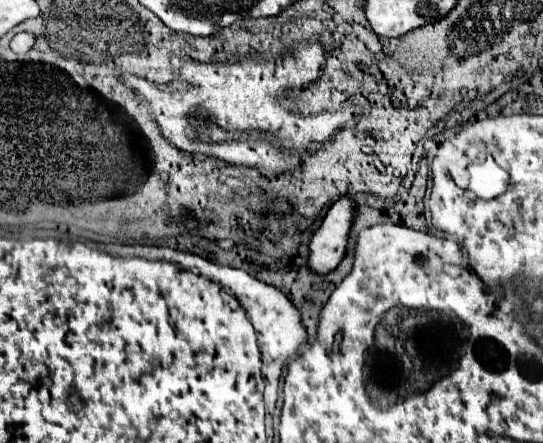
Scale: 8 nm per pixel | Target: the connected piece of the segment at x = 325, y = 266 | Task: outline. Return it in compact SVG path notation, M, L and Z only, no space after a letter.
M339 198L327 212L321 228L313 234L309 250L309 268L317 274L327 274L343 260L347 252L349 230L357 218L357 202Z

